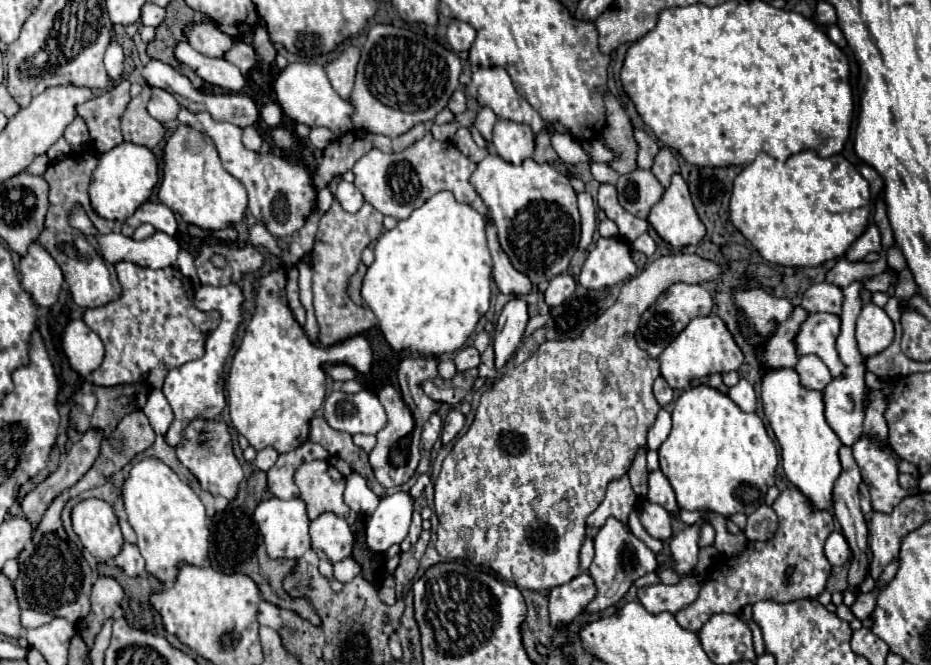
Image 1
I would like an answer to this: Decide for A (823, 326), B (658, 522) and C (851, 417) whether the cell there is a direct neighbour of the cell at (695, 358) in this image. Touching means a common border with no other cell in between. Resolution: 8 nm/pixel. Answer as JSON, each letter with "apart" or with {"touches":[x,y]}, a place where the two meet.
{"A":"apart","B":"apart","C":"apart"}

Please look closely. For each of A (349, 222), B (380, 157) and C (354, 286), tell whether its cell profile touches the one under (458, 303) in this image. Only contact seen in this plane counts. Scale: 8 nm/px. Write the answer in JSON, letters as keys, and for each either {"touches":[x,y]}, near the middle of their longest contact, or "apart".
{"A":{"touches":[373,314]},"B":{"touches":[431,197]},"C":{"touches":[361,287]}}

